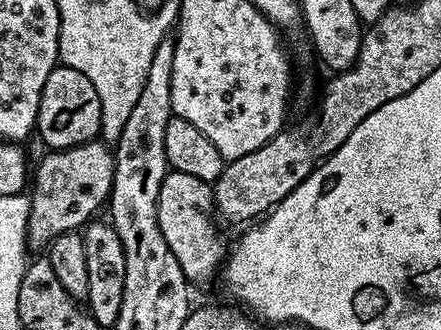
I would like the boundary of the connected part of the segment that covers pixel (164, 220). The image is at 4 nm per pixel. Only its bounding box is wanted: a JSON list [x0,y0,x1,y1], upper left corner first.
[158,172,228,282]

